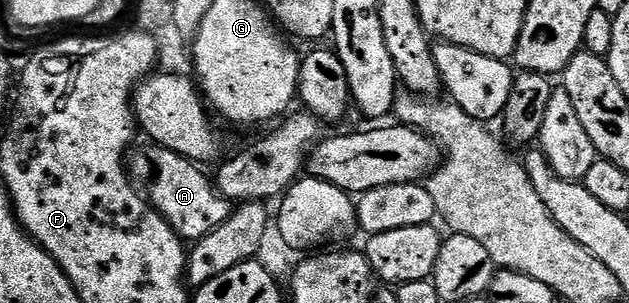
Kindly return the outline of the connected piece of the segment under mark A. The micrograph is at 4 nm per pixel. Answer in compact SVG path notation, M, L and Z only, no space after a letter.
M152 144L149 147L149 150L140 150L136 155L131 155L131 173L134 178L136 173L137 183L145 182L148 185L148 190L152 193L152 202L156 205L155 213L163 218L169 227L173 226L181 239L204 238L231 217L234 211L233 203L220 193L211 177L208 179L200 171L203 169L197 163L183 158L173 150L167 150L165 146Z

